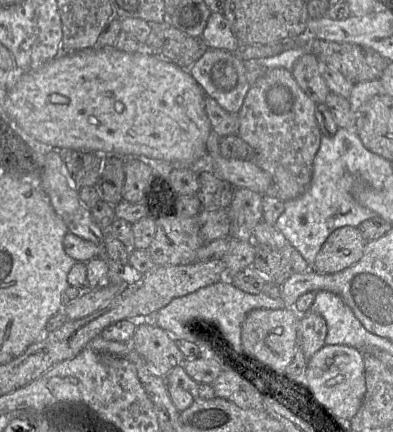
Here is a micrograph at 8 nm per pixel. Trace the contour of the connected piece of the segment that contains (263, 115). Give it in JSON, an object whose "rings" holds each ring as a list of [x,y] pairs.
{"rings":[[[284,68],[266,69],[250,85],[237,114],[237,136],[256,151],[256,165],[272,178],[272,185],[265,195],[285,202],[298,198],[308,189],[321,141],[315,108],[316,103],[302,90],[292,73]]]}

